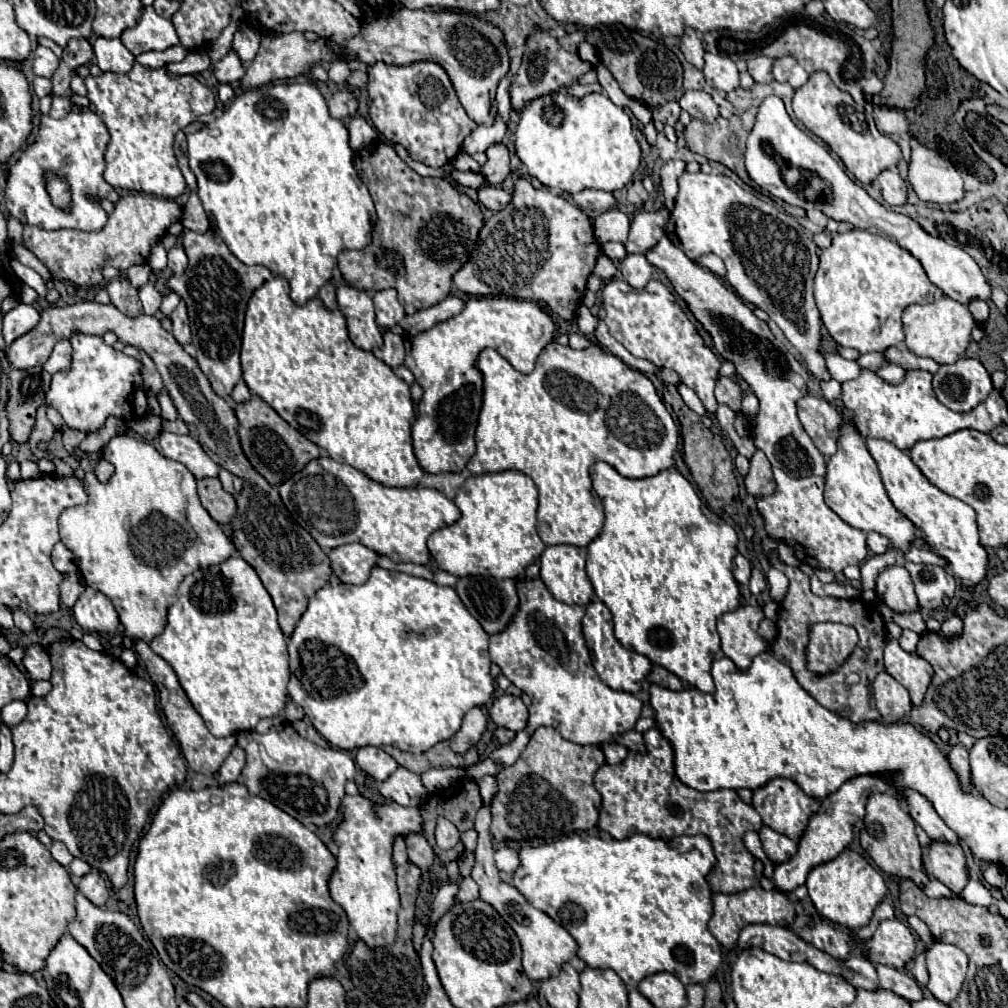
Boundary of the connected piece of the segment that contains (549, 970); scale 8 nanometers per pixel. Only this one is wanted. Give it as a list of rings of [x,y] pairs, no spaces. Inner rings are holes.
[[[483,776],[479,780],[479,790],[481,790],[481,800],[483,800],[483,806],[477,810],[477,818],[475,818],[475,830],[477,830],[477,850],[475,850],[475,866],[471,870],[471,878],[479,884],[481,888],[481,900],[485,900],[487,904],[491,904],[499,914],[501,918],[515,930],[519,942],[521,942],[521,948],[523,948],[523,970],[527,974],[529,980],[545,980],[545,978],[553,978],[561,972],[561,966],[565,962],[569,962],[575,952],[577,952],[577,942],[573,940],[573,936],[563,928],[559,926],[557,922],[553,922],[547,914],[543,914],[541,910],[533,908],[523,896],[521,892],[511,886],[511,884],[505,884],[501,882],[499,878],[499,872],[495,868],[495,862],[493,862],[493,838],[491,838],[491,832],[489,832],[489,826],[491,826],[491,814],[489,814],[489,804],[491,800],[495,798],[497,794],[497,782],[495,782],[495,776]]]

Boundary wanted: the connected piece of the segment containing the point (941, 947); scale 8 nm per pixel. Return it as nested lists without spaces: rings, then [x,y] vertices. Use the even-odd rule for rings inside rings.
[[[935,942],[927,952],[927,970],[929,970],[929,992],[949,1004],[957,998],[961,984],[967,974],[967,956],[953,944]]]

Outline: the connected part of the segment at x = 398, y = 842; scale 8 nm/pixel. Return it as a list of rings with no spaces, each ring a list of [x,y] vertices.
[[[395,838],[395,842],[393,842],[393,862],[395,864],[407,864],[409,862],[403,838]]]

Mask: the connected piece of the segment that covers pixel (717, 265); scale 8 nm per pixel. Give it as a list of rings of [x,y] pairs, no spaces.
[[[703,254],[703,256],[697,258],[695,262],[697,262],[699,266],[703,266],[703,268],[711,270],[711,272],[717,274],[717,276],[725,276],[725,264],[723,264],[723,260],[721,260],[719,256],[715,256],[715,254]]]

